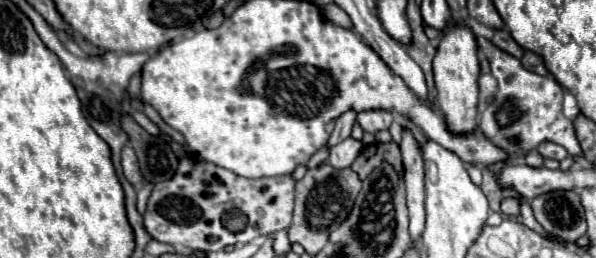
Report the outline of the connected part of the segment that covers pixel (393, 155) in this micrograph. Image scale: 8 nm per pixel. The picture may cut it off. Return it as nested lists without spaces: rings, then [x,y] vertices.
[[[374,142],[370,146],[364,146],[356,162],[352,164],[352,170],[356,170],[360,178],[364,180],[376,166],[380,166],[382,160],[392,162],[392,166],[396,166],[396,170],[402,172],[402,158],[400,158],[400,148],[396,142]]]

